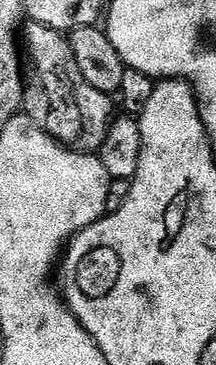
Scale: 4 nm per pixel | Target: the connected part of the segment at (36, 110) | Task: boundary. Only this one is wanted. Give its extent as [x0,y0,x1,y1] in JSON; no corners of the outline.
[23,21,115,154]

